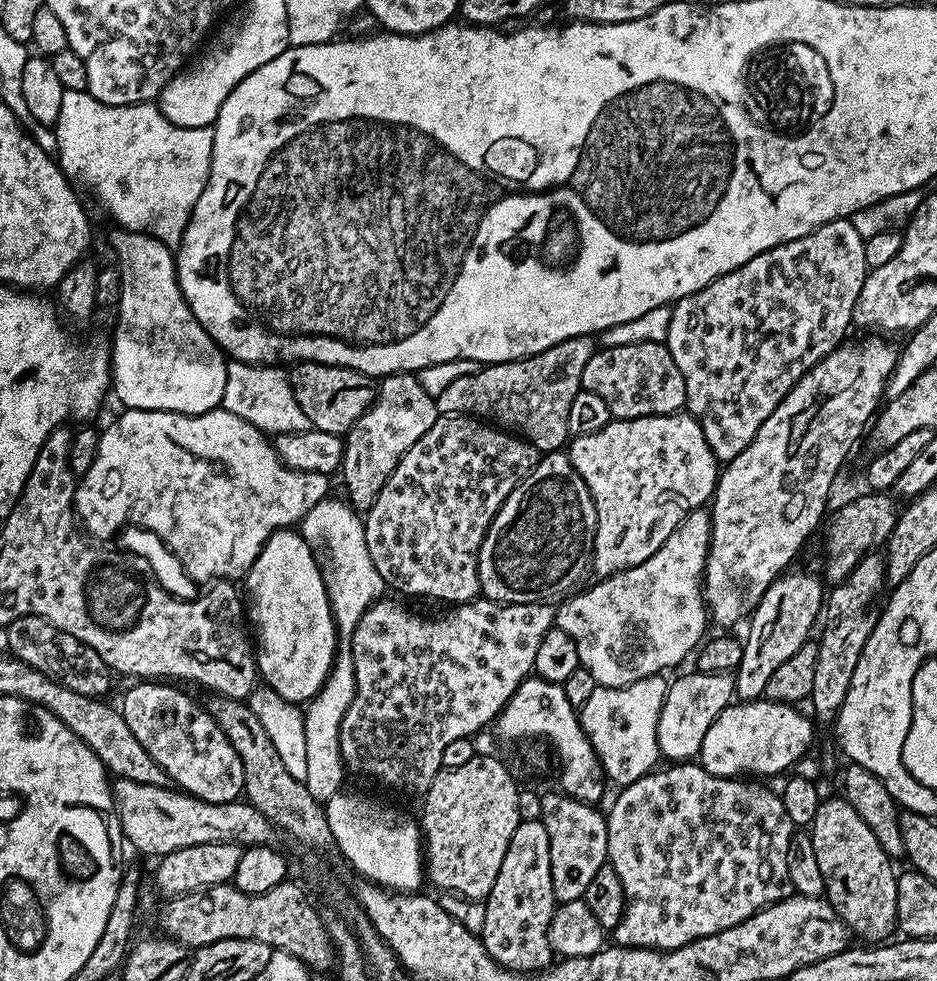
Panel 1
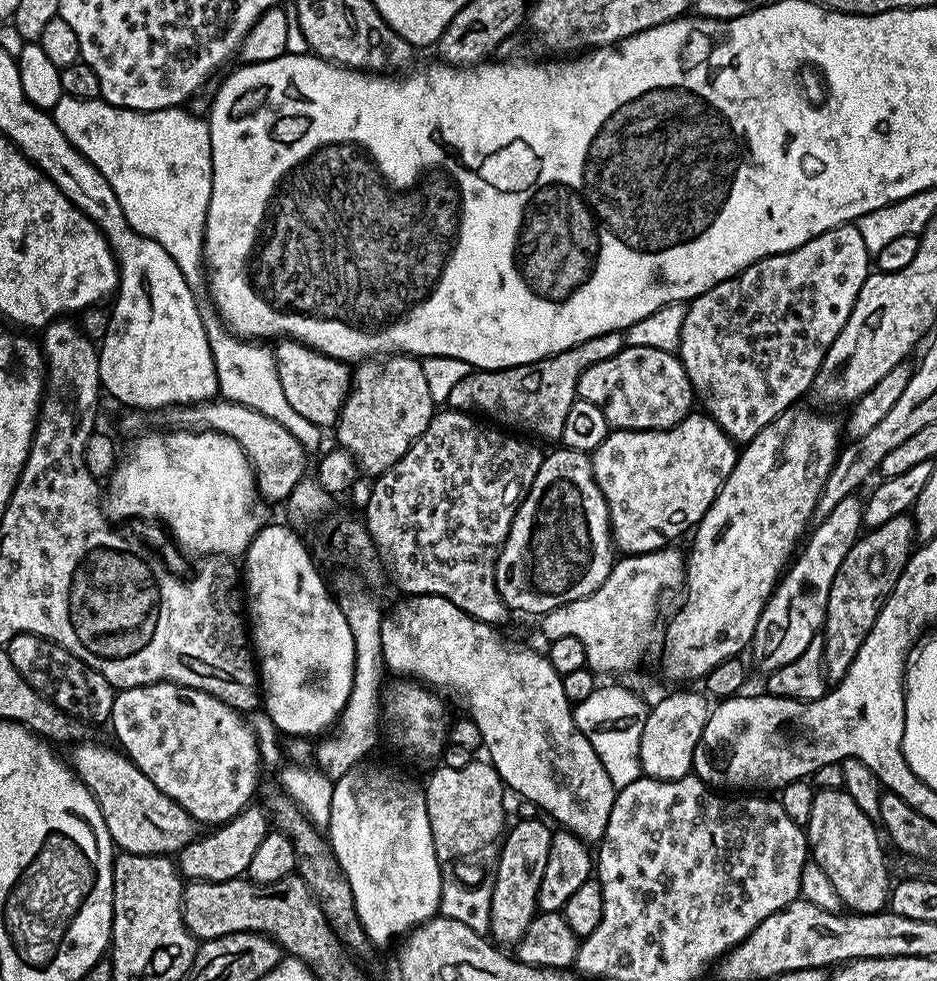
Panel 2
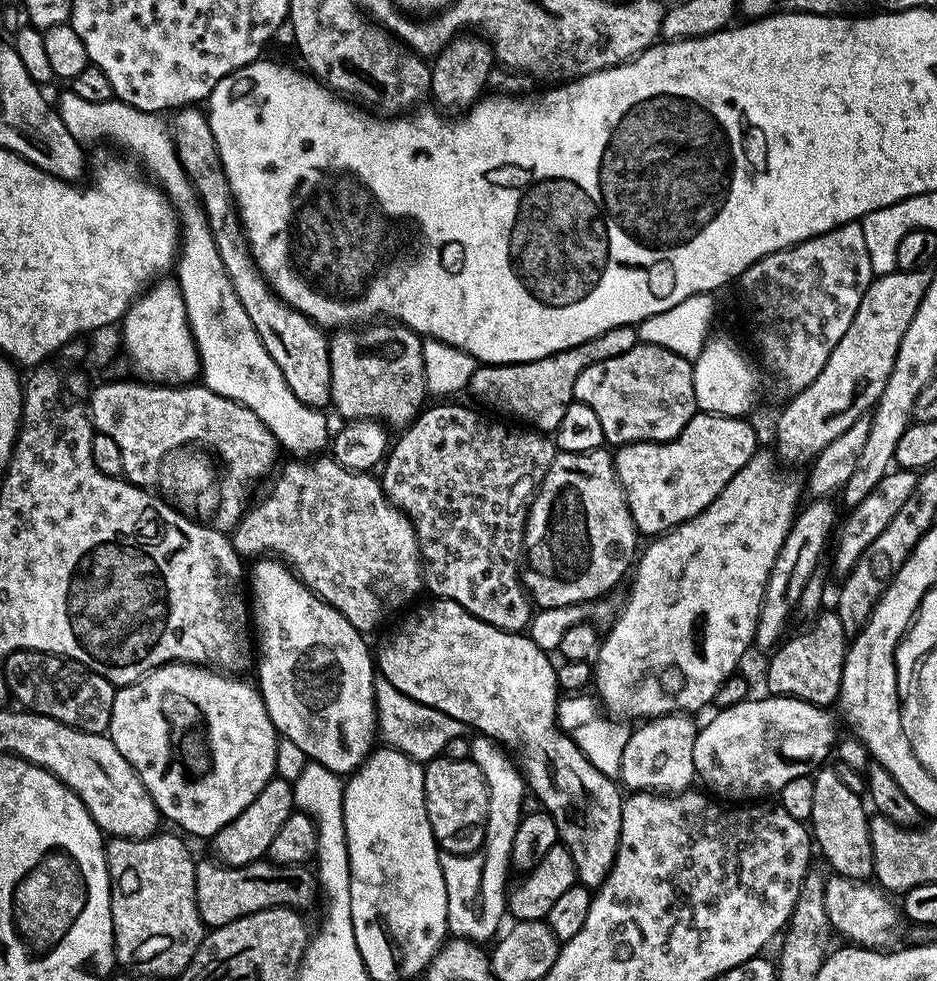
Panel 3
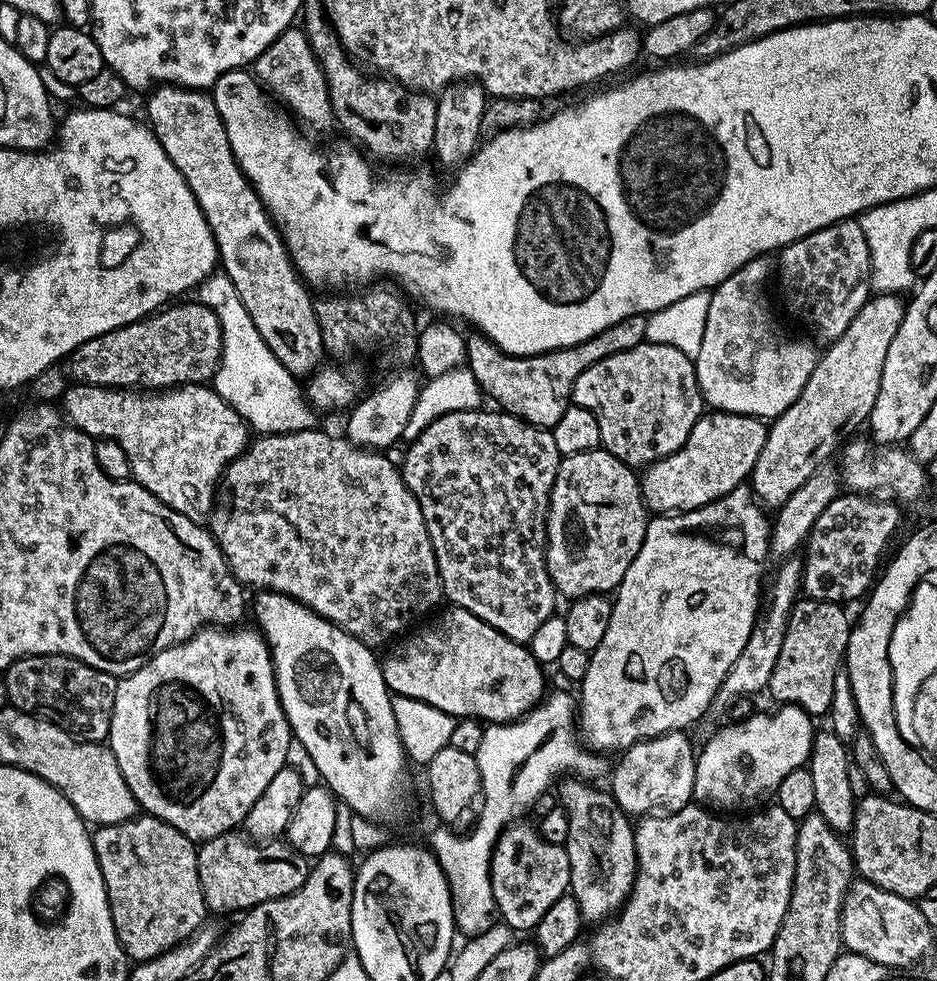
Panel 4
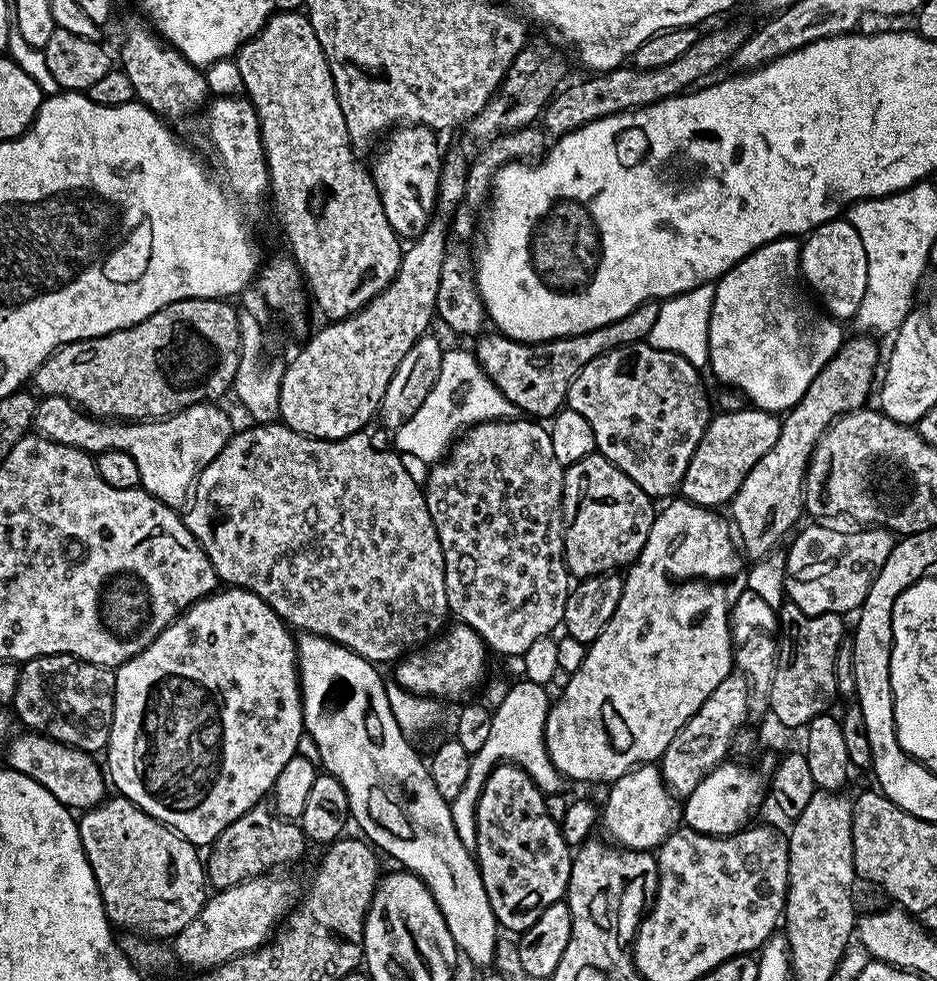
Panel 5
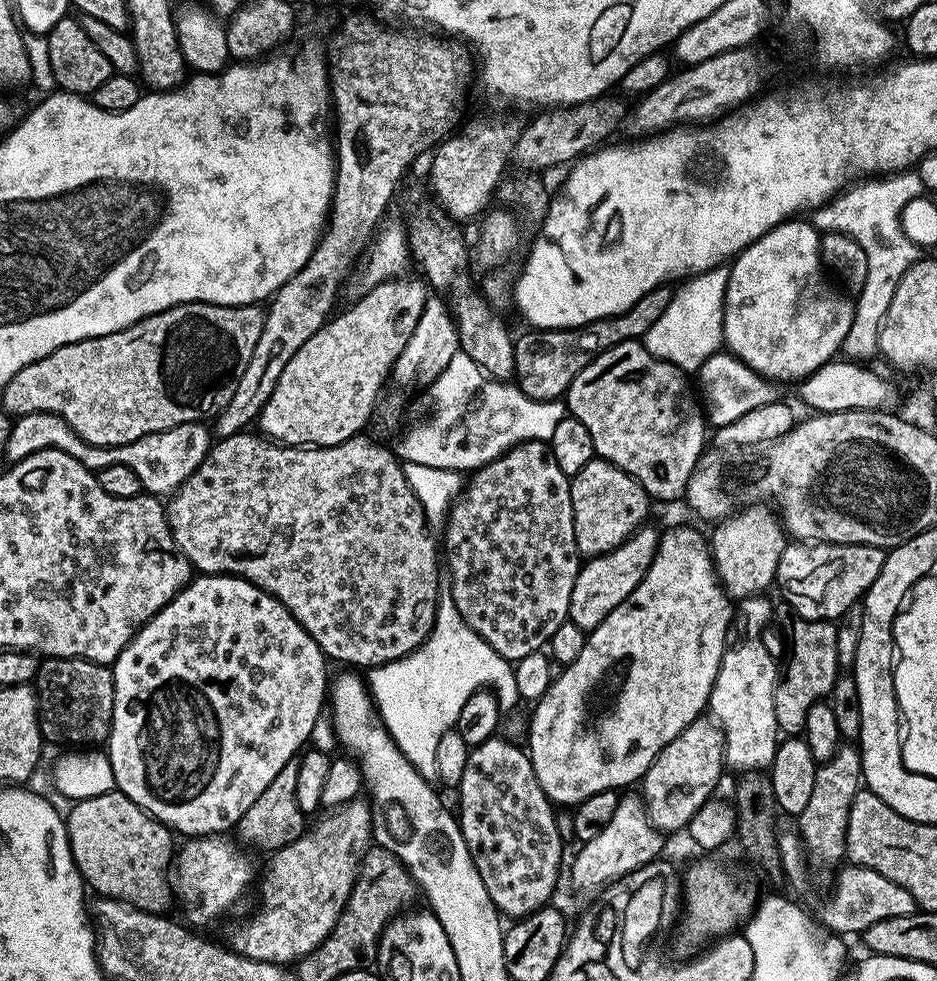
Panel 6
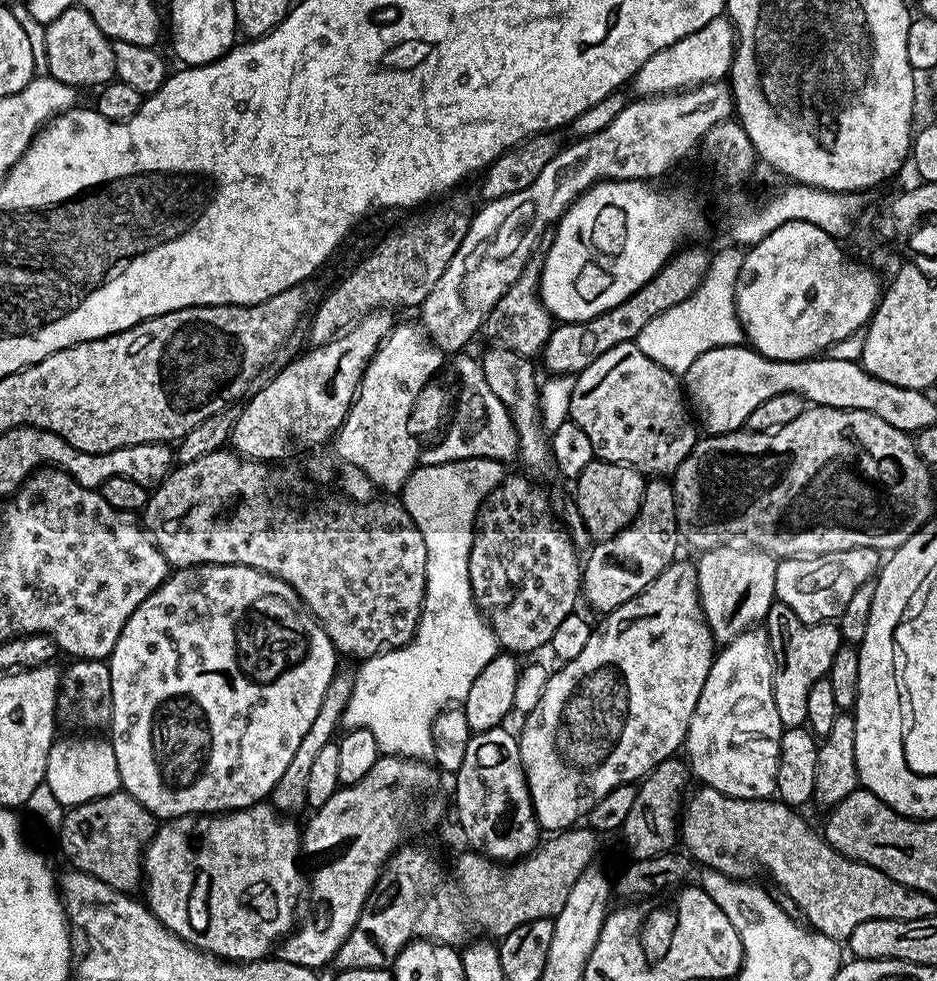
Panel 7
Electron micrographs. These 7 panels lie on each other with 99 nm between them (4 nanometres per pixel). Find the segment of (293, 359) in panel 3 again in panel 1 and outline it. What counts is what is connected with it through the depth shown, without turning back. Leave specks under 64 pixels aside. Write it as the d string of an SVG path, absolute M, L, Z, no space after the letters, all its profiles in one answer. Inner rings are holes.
M300 362L290 372L292 393L302 406L311 427L329 432L335 436L347 433L348 429L368 412L368 407L376 401L377 381L364 372L353 368L334 368L331 364Z

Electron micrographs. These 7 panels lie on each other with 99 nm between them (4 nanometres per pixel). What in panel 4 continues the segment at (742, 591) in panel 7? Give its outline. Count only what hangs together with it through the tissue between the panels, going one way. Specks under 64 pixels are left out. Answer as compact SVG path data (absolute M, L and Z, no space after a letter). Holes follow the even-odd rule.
M896 294L873 295L862 310L846 326L843 334L837 340L831 341L828 348L823 349L822 355L817 359L814 370L798 398L780 416L771 421L766 446L762 446L762 454L758 454L758 462L754 462L750 487L752 495L765 509L780 509L786 500L800 486L814 474L823 464L829 463L833 458L832 451L839 449L853 435L855 428L864 428L874 409L875 398L878 397L879 382L882 379L882 370L889 353L890 342L902 324L905 311L905 301Z

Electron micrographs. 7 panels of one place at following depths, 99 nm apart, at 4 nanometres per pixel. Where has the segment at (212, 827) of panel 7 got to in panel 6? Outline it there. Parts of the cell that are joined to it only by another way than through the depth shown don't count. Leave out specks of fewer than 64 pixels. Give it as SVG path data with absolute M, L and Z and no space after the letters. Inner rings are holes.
M224 834L197 836L185 839L181 848L179 845L174 860L174 896L178 908L180 904L184 911L183 919L193 929L204 930L207 924L226 915L243 898L252 880L252 860L247 856L249 853L242 850L235 839L228 839L232 838Z

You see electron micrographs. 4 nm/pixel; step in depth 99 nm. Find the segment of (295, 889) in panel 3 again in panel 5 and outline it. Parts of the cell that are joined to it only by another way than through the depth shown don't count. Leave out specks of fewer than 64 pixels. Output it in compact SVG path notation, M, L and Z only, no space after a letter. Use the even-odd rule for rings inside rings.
M258 803L246 810L242 818L230 822L230 826L226 826L226 830L222 830L222 834L218 834L216 841L207 849L207 883L219 890L280 870L283 864L292 864L303 856L304 844L306 837L299 823L284 819L267 803Z

